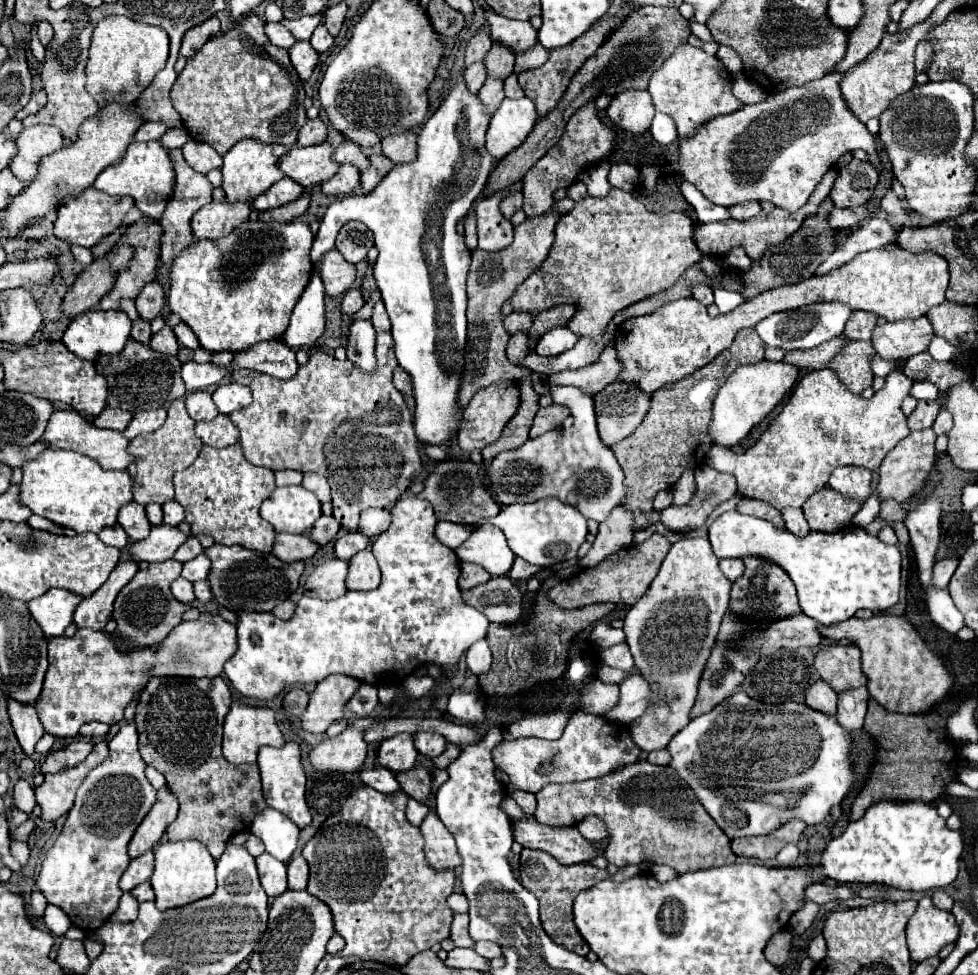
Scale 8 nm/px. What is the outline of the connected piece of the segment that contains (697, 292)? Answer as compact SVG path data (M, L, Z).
M697 284L693 288L693 298L703 302L705 306L711 306L713 304L713 290L709 286L705 286L705 284Z

